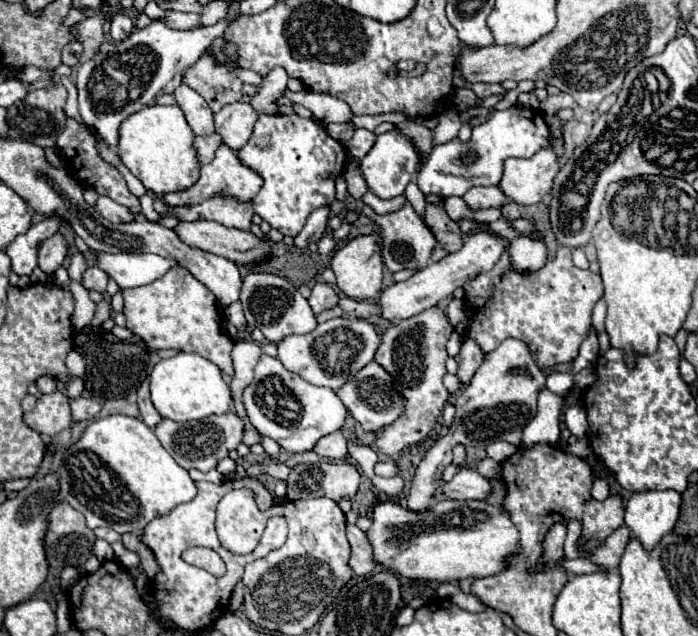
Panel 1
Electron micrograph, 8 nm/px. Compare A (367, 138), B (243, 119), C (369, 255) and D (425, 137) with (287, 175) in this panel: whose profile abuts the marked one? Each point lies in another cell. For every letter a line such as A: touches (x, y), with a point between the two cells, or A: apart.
A: touches (345, 150)
B: touches (250, 135)
C: apart
D: apart

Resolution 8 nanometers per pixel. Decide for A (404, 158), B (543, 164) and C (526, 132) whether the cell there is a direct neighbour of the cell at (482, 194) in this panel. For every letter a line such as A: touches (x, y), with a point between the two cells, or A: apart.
A: apart
B: touches (503, 193)
C: touches (478, 185)

